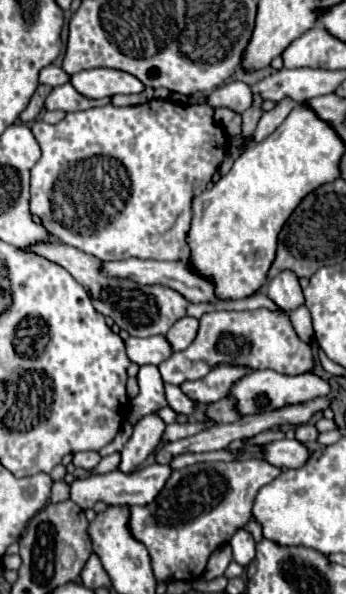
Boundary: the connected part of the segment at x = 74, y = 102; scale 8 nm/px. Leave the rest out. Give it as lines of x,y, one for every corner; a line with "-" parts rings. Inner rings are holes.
66,82
66,84
62,84
62,86
56,86
56,88
48,94
48,98
46,98
46,102
44,102
44,108
46,108
46,110
76,112
76,110
88,110
88,108
92,108
92,106
102,106
102,104
106,104
106,102
110,102
110,100
106,98
106,100
94,102
94,100
90,100
90,98
82,98
82,94
78,94
78,92
74,90
74,86
70,86
70,82

